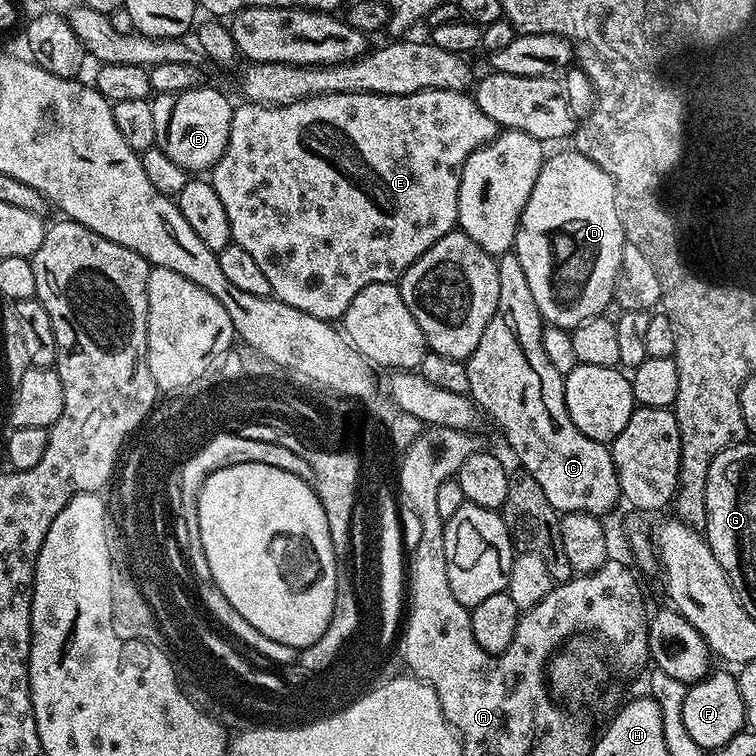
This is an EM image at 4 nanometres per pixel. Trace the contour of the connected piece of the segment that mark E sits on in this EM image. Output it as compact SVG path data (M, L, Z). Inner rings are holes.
M430 90L429 92L406 94L405 96L383 96L382 94L370 94L369 92L347 92L346 94L315 96L309 100L299 100L293 104L281 104L279 106L265 106L262 104L249 104L247 102L241 103L241 105L241 108L239 105L232 113L230 138L228 139L226 150L222 154L220 161L210 170L210 183L214 186L218 198L222 198L222 206L226 206L226 218L230 222L232 243L246 250L246 254L250 254L250 258L254 258L254 262L258 262L258 270L262 270L262 274L266 274L266 278L272 287L271 295L275 299L282 301L286 306L294 306L294 310L302 310L314 318L329 322L339 321L343 317L345 310L347 310L354 298L354 294L358 294L358 290L362 290L371 284L391 284L399 281L400 277L404 275L404 271L419 256L426 254L426 250L430 250L430 246L434 246L434 242L438 242L438 238L442 238L447 232L453 231L457 227L458 221L456 215L458 214L460 172L464 169L466 158L470 158L470 154L474 154L474 150L478 150L483 144L489 144L498 135L498 125L494 122L494 118L486 118L486 114L482 114L482 110L476 105L476 101L471 95L463 92L451 92L450 90Z

